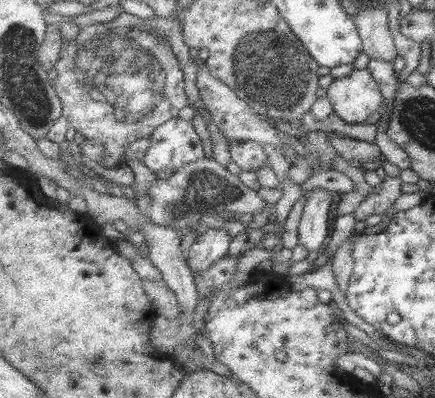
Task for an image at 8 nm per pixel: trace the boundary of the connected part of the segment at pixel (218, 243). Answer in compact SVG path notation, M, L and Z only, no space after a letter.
M205 228L189 247L187 260L193 272L207 270L217 259L227 255L231 240L233 237L225 229Z

